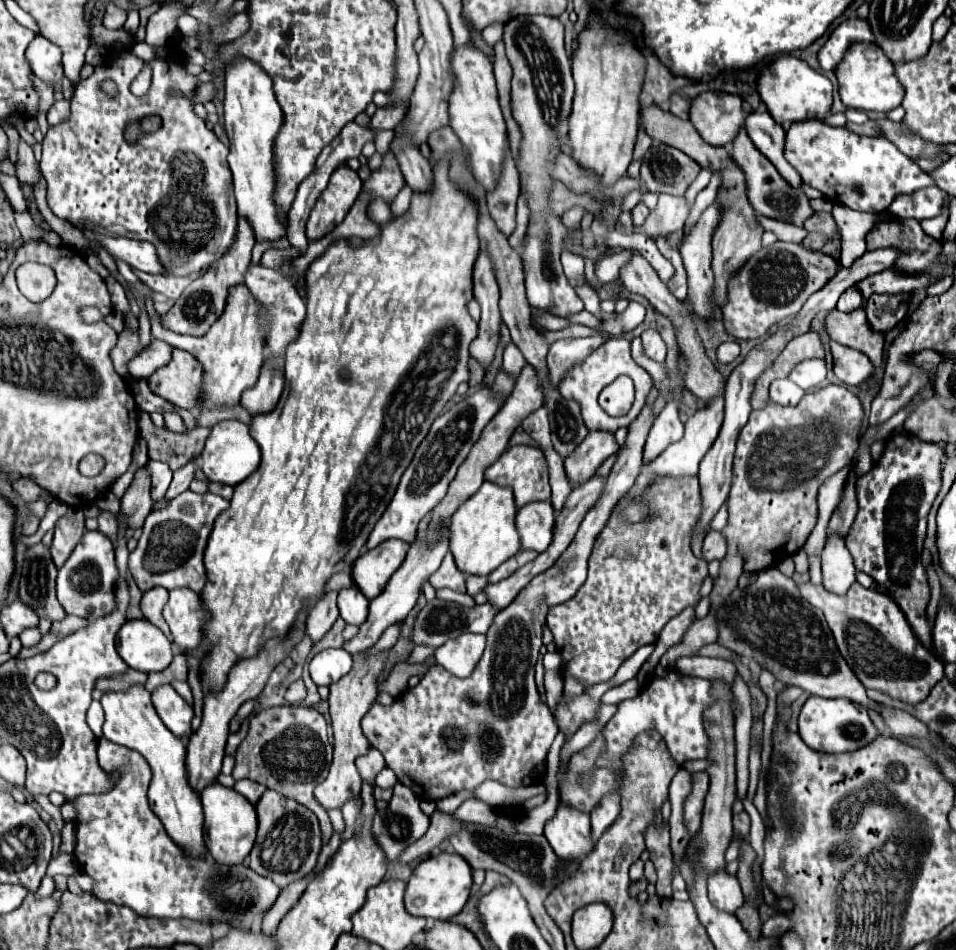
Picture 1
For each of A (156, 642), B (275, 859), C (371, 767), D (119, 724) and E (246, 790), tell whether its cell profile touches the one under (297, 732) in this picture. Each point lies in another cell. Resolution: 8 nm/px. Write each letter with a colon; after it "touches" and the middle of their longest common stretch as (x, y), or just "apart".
A: apart
B: touches (316, 818)
C: apart
D: apart
E: touches (253, 781)

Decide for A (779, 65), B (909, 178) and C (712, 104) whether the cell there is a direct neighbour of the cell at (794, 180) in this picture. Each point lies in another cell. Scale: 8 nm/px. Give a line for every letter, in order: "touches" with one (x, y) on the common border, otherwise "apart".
A: touches (774, 119)
B: touches (787, 159)
C: touches (743, 120)

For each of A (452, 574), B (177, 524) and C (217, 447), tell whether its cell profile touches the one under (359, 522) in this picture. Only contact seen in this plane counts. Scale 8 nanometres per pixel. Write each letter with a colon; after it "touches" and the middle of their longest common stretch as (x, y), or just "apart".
A: apart
B: touches (206, 545)
C: touches (260, 456)

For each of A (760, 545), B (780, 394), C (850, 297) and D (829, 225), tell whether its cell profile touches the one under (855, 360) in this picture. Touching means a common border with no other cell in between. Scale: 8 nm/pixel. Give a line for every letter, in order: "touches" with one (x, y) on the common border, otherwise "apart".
A: touches (845, 385)
B: apart
C: apart
D: apart

